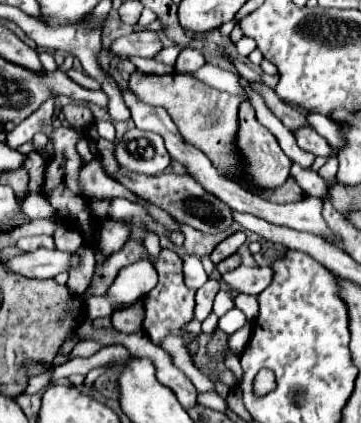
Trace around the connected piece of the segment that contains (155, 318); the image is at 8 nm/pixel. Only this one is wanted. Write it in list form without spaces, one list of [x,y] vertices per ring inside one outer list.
[[[161,250],[161,256],[159,256],[155,266],[157,266],[157,272],[159,272],[159,284],[157,284],[157,294],[147,294],[145,296],[143,330],[147,332],[151,342],[155,342],[157,346],[167,336],[181,336],[185,340],[185,348],[187,348],[189,356],[195,356],[197,348],[199,348],[199,344],[195,344],[197,336],[185,330],[185,326],[193,320],[195,290],[187,288],[187,284],[183,280],[183,260],[173,250]]]

